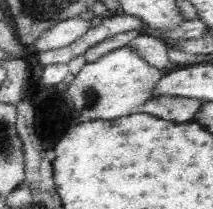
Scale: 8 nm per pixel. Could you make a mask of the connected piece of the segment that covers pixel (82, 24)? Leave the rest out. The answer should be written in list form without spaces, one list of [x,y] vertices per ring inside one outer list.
[[[80,17],[64,19],[49,26],[33,42],[39,52],[64,48],[76,42],[90,28],[89,21]]]

